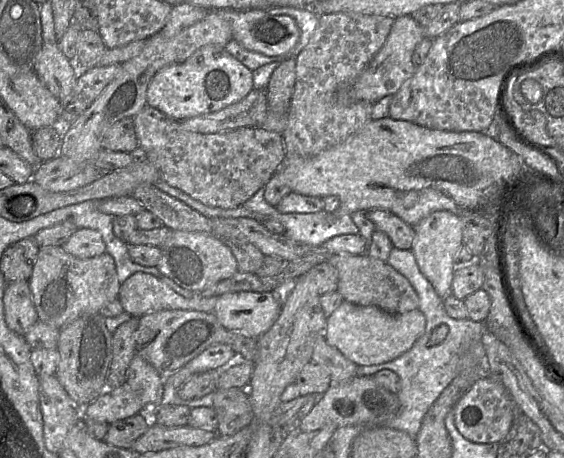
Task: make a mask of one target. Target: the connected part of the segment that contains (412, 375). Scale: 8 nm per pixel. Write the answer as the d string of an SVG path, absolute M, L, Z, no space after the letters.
M393 248L386 263L402 274L416 291L419 298L418 310L426 318L425 331L412 348L397 359L380 365L358 366L357 376L373 376L382 370L390 370L398 375L399 413L378 426L404 431L415 439L424 415L461 370L468 366L488 367L487 356L481 343L486 324L473 322L470 319L455 320L448 316L443 306L443 299L437 295L430 282L420 272L411 250Z

